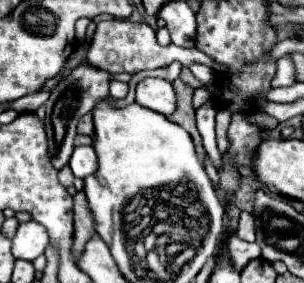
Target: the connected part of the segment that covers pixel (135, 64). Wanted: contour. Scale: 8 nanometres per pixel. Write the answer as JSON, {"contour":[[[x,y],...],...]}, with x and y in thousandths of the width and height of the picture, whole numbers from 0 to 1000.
{"contour":[[[339,71],[319,85],[313,127],[299,134],[299,163],[293,163],[293,191],[286,191],[286,219],[339,240],[365,261],[398,261],[398,254],[464,254],[464,247],[503,247],[503,240],[536,240],[556,233],[569,212],[595,212],[602,233],[628,233],[628,226],[674,226],[688,240],[701,240],[714,254],[714,226],[674,198],[661,177],[648,170],[595,170],[595,163],[523,163],[510,141],[510,106],[477,85],[477,78],[431,78],[431,71]]]}

